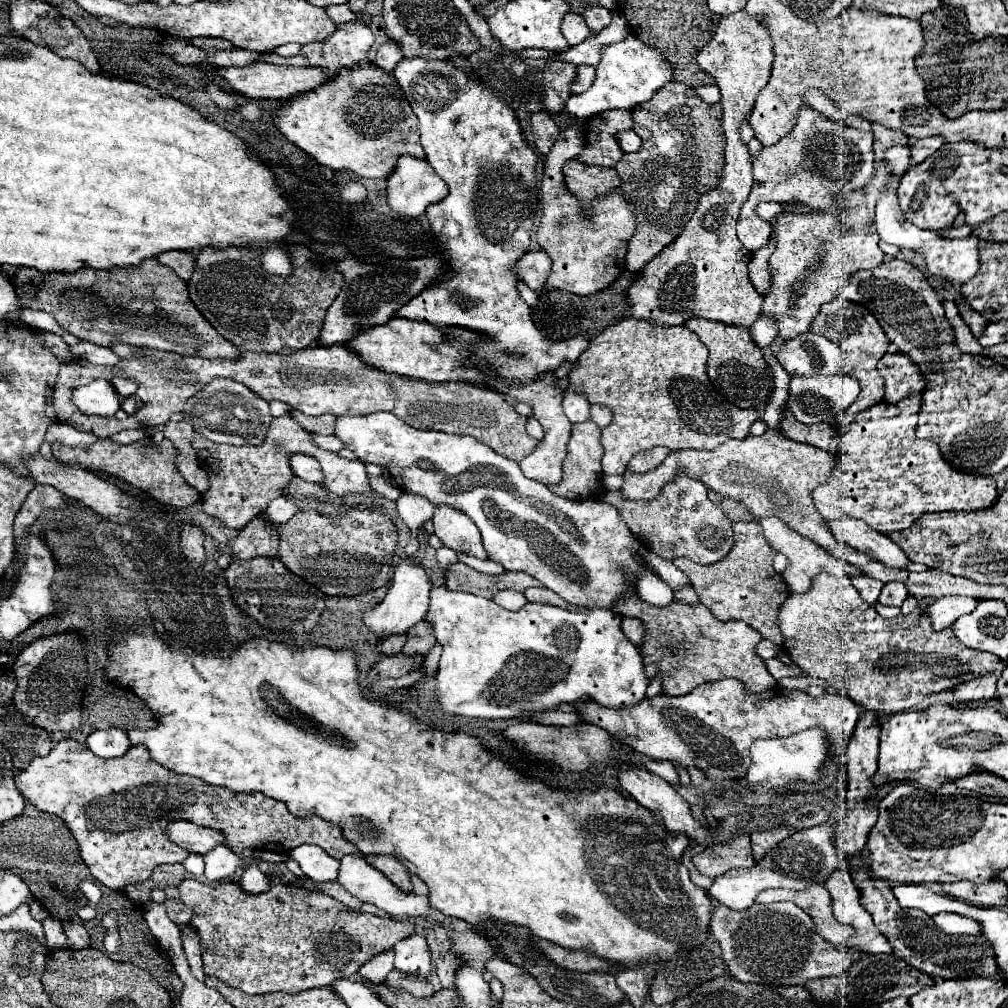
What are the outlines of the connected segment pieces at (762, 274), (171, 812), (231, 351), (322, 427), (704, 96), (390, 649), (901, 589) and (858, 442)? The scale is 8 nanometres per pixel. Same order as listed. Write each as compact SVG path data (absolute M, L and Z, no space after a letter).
M771 236L769 244L757 252L753 252L753 258L749 262L749 280L753 282L755 290L761 296L767 296L771 290L771 268L769 268L769 258L775 252L775 240Z
M65 738L49 756L35 758L27 770L21 770L15 784L29 804L63 818L93 878L111 890L125 890L127 884L145 882L153 874L153 868L161 864L165 828L173 820L189 820L221 832L235 854L241 854L245 848L267 850L267 840L269 850L283 854L301 844L315 844L337 860L357 852L341 836L337 824L319 816L297 818L287 812L285 804L257 792L233 792L209 786L193 776L173 774L147 758L147 746L143 744L131 746L121 758L105 760L97 758L87 746Z
M145 260L141 268L125 268L125 270L93 270L81 268L73 274L41 274L33 268L19 268L15 272L15 290L21 302L21 308L45 310L49 312L63 330L77 336L79 340L87 340L99 346L111 344L133 344L147 346L157 350L171 350L185 356L205 356L205 358L233 358L239 356L239 350L233 348L193 306L187 294L187 286L171 268L159 264L157 260Z
M293 410L291 412L291 418L293 420L297 420L305 430L309 430L309 432L313 432L313 434L333 434L333 430L335 430L335 416L333 414L323 414L323 416L305 416L303 412L299 412L299 410Z
M717 86L697 88L695 92L701 96L701 100L707 100L707 104L715 104L715 102L719 102L719 88L717 88Z
M391 634L391 636L385 636L381 640L381 650L383 650L383 654L393 656L395 652L401 652L401 648L405 646L405 642L407 642L405 634Z
M889 582L889 584L883 584L879 602L885 606L901 606L907 596L909 596L909 592L903 582Z
M909 396L897 404L881 402L857 416L853 428L841 436L843 450L837 456L833 476L829 476L823 486L813 490L813 502L825 520L837 520L847 514L865 520L877 532L889 534L909 528L927 512L975 512L985 510L997 502L997 482L993 476L975 476L951 468L935 442L919 440L915 436L919 408L921 396Z

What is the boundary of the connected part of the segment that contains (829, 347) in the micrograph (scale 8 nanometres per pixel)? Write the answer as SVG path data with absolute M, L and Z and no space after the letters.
M809 330L785 340L777 352L777 362L791 376L833 376L841 368L841 348Z

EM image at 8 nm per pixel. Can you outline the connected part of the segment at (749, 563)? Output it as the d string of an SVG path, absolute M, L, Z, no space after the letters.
M757 520L753 522L735 522L733 524L735 544L731 552L709 566L693 564L689 558L675 558L673 564L685 572L685 576L691 580L691 586L695 588L699 602L705 604L711 614L717 620L743 620L751 628L757 628L757 632L771 640L773 644L783 644L783 634L779 630L779 608L789 596L787 584L783 578L773 570L773 556L775 552L765 544L761 536L761 526Z

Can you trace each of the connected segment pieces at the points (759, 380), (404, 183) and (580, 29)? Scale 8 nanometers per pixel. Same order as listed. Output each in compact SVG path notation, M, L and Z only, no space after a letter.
M691 318L687 322L687 328L693 330L701 338L701 342L709 348L707 374L709 374L713 386L731 404L735 404L737 408L757 408L759 404L769 402L771 392L775 390L773 374L771 374L769 364L763 358L763 350L749 336L749 328L713 322L713 320L705 320L705 318Z
M401 156L397 160L397 168L387 178L387 202L391 210L395 210L401 216L411 216L417 218L425 212L425 208L433 202L439 202L447 196L447 184L435 174L429 162L425 158L415 158L415 156Z
M569 12L569 14L565 16L563 26L561 26L561 32L563 32L563 36L567 38L569 46L579 44L579 42L587 40L589 34L593 34L593 32L587 28L585 20L583 20L579 14L575 14L575 12Z

